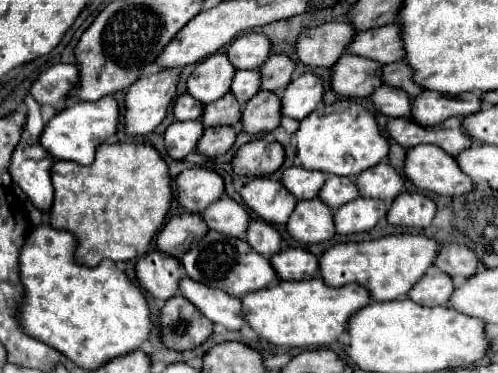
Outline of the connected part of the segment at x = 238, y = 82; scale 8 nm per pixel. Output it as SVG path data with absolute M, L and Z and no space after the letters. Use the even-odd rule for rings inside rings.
M238 70L232 78L230 92L236 96L240 104L246 104L260 90L258 70Z

